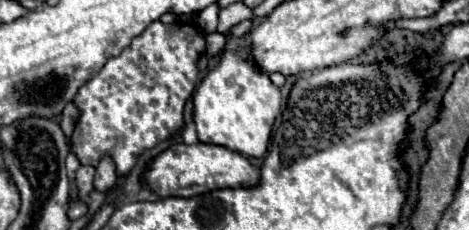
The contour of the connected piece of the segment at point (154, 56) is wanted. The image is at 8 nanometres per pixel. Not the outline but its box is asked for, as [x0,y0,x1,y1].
[70,20,204,176]

